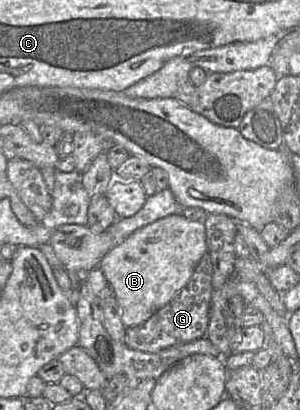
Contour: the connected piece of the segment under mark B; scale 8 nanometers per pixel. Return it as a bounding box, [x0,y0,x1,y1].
[101,214,208,328]

